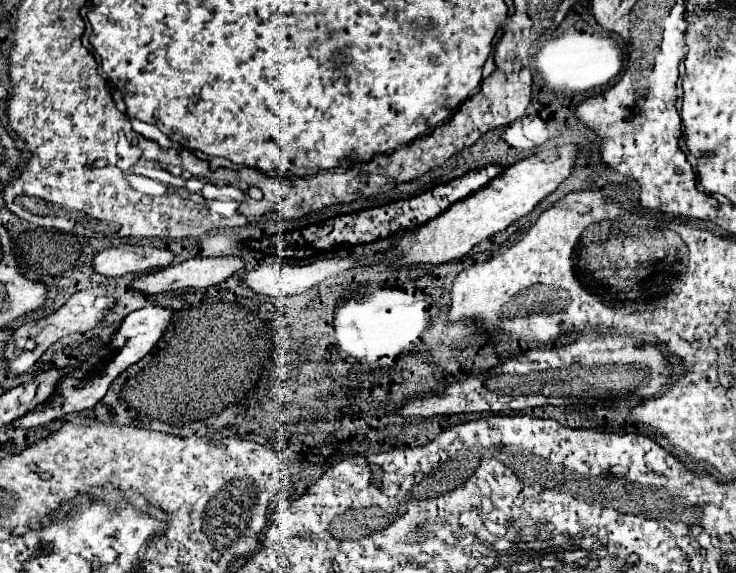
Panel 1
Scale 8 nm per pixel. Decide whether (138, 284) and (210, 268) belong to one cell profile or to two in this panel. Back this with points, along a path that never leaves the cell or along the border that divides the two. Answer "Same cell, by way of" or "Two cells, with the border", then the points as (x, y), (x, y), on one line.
Same cell, by way of (169, 277)

